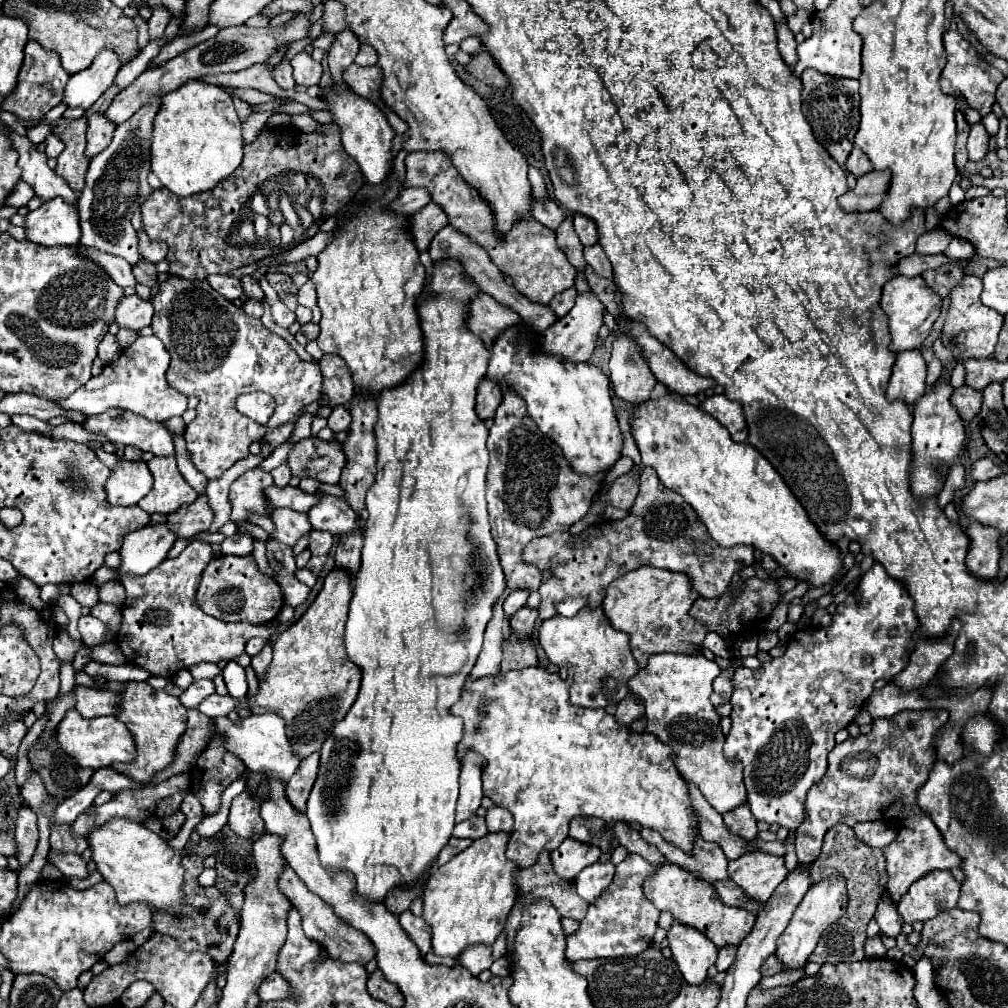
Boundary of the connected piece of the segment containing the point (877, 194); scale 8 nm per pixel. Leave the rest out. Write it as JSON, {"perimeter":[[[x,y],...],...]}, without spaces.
{"perimeter":[[[890,170],[882,172],[868,172],[858,178],[858,184],[854,190],[848,190],[844,196],[840,196],[840,204],[846,212],[866,212],[866,210],[878,210],[882,200],[888,194],[890,186]]]}

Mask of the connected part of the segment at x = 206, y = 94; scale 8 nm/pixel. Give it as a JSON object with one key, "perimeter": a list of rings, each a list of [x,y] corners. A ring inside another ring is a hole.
{"perimeter":[[[202,80],[182,84],[178,90],[162,96],[160,110],[154,118],[150,144],[152,172],[160,178],[162,186],[176,196],[192,196],[212,190],[242,162],[244,140],[240,126],[242,122],[228,92]]]}

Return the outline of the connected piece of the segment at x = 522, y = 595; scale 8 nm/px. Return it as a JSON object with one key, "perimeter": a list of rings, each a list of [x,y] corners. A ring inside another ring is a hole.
{"perimeter":[[[515,590],[510,593],[503,604],[504,612],[508,618],[526,603],[528,596],[529,592],[526,592],[526,590]]]}

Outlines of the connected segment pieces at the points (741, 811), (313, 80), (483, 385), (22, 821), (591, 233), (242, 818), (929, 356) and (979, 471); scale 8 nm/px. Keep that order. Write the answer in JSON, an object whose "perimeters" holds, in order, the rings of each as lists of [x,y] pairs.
{"perimeters":[[[[744,802],[744,806],[730,810],[730,814],[724,814],[724,822],[734,834],[738,834],[742,838],[752,840],[758,834],[756,818],[750,814],[750,806],[746,802]]],[[[300,52],[292,58],[292,68],[294,68],[294,80],[296,84],[302,84],[302,86],[314,86],[320,82],[320,76],[322,76],[322,66],[320,62],[314,62],[310,54],[306,52]]],[[[482,378],[478,384],[478,396],[476,396],[476,412],[482,420],[492,418],[496,412],[496,406],[502,402],[502,388],[498,382],[492,382],[488,378]]],[[[22,808],[18,812],[18,818],[16,818],[16,842],[18,842],[18,860],[20,860],[20,868],[24,868],[34,850],[36,850],[36,844],[38,844],[38,824],[36,824],[36,814],[32,808]]],[[[576,214],[576,216],[574,216],[574,228],[576,228],[576,234],[580,236],[580,242],[582,242],[584,246],[592,246],[592,244],[598,242],[596,224],[594,224],[590,218],[586,218],[586,216],[582,216],[582,214]]],[[[248,792],[236,796],[230,808],[228,826],[240,838],[260,836],[264,832],[264,822],[260,818],[260,802],[254,800]]],[[[924,348],[924,358],[926,358],[926,364],[928,364],[928,378],[926,378],[926,384],[934,384],[940,376],[942,376],[942,362],[934,356],[934,350],[932,348]]],[[[990,458],[978,460],[974,464],[974,468],[972,468],[972,478],[974,480],[982,480],[982,482],[984,480],[992,480],[992,478],[996,478],[1000,474],[1002,474],[1002,468],[994,460],[990,460]]]]}

